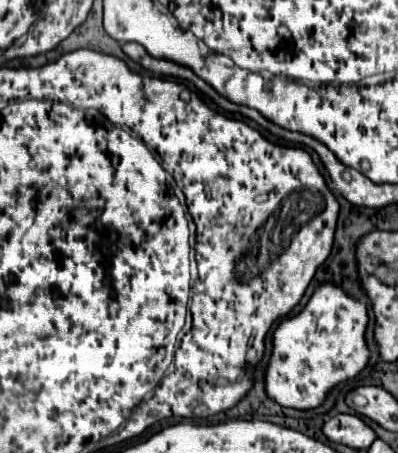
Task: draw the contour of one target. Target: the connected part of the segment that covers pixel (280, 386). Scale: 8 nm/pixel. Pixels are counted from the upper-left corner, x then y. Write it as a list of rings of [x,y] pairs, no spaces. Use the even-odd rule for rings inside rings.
[[[323,281],[309,303],[295,315],[285,317],[273,331],[273,349],[265,365],[265,393],[271,401],[289,409],[315,409],[339,383],[355,379],[369,363],[371,351],[365,341],[369,323],[367,305],[351,297],[343,287]]]

